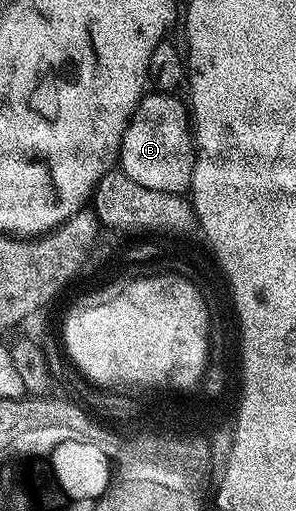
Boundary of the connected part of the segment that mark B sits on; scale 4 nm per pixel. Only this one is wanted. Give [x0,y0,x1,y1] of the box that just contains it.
[119,91,195,194]

